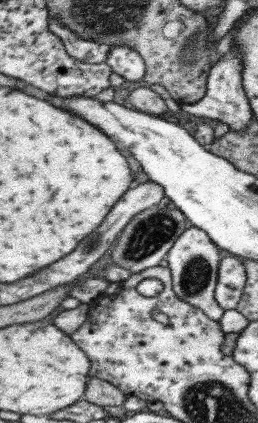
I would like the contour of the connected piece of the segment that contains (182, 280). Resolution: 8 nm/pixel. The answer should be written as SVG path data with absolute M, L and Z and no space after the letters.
M194 226L185 228L177 236L173 246L169 248L165 259L169 271L172 273L172 289L176 295L191 305L194 310L200 308L210 320L218 321L223 310L216 304L213 292L221 257L218 256L218 248L208 238L208 235L202 229Z

